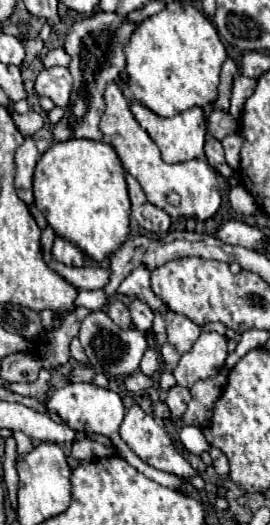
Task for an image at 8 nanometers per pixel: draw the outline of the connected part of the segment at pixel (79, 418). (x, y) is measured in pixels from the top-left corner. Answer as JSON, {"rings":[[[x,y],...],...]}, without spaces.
{"rings":[[[68,383],[60,389],[52,389],[44,401],[44,407],[48,413],[56,413],[60,415],[60,419],[70,425],[72,429],[76,431],[88,431],[88,433],[100,433],[100,435],[106,435],[112,439],[114,447],[120,451],[120,455],[132,465],[136,467],[140,473],[144,473],[148,479],[164,485],[164,487],[172,487],[172,489],[180,489],[182,487],[182,481],[176,479],[176,475],[168,475],[164,471],[158,471],[154,467],[150,467],[148,463],[144,463],[138,455],[134,455],[132,451],[128,451],[128,447],[124,445],[124,441],[120,439],[118,435],[118,427],[124,419],[124,405],[122,405],[122,399],[118,393],[114,393],[112,389],[102,389],[98,387],[96,383]]]}

